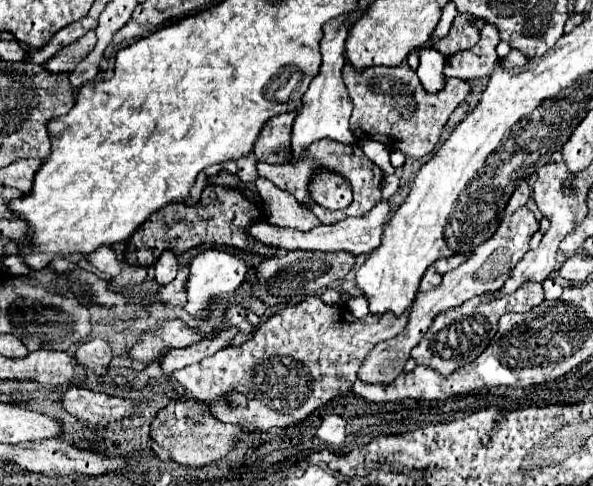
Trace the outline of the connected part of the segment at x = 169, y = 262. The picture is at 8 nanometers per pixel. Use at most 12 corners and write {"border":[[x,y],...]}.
{"border":[[166,252],[154,264],[158,284],[176,278],[178,256]]}

